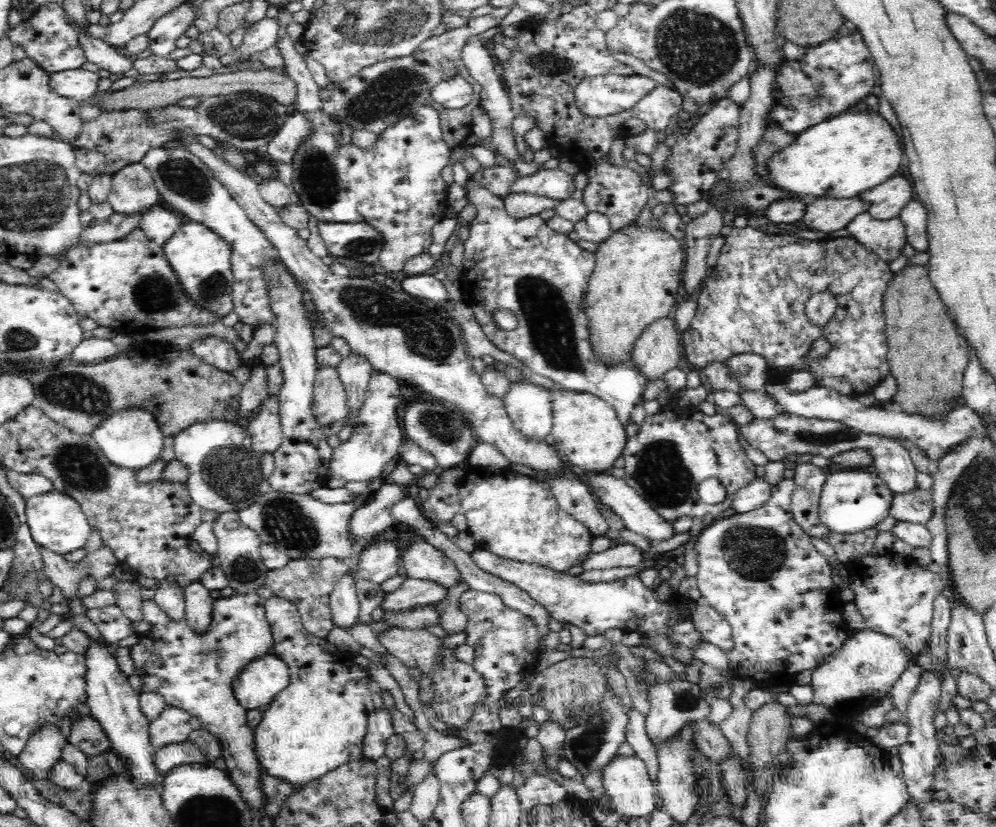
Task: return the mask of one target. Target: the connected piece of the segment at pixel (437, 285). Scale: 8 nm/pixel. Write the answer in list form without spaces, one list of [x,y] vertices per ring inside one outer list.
[[[407,275],[397,283],[397,287],[405,290],[406,294],[411,294],[432,305],[452,301],[449,300],[451,296],[449,296],[447,288],[434,275]]]

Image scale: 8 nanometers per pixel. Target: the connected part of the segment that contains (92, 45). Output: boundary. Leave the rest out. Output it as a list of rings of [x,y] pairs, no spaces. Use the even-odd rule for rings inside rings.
[[[78,34],[78,42],[82,45],[87,61],[98,64],[105,74],[116,74],[123,77],[133,67],[133,57],[118,53],[116,49],[90,34]]]

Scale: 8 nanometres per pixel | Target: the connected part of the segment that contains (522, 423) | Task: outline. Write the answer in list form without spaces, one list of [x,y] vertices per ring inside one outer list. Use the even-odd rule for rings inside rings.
[[[511,384],[503,396],[515,432],[530,442],[548,440],[551,434],[551,396],[542,386]]]

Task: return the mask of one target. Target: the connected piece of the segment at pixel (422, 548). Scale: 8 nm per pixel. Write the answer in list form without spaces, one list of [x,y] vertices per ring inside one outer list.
[[[426,540],[410,544],[404,550],[402,560],[408,572],[405,578],[432,581],[446,590],[463,582],[455,563]]]

